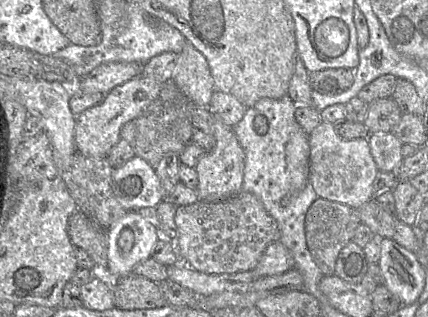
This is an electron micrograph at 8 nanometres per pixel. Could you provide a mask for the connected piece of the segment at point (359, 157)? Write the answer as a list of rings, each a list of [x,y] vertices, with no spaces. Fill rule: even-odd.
[[[321,121],[309,134],[309,181],[319,198],[346,204],[354,209],[375,197],[373,182],[379,169],[371,154],[368,138],[344,139],[337,133],[336,125]]]

